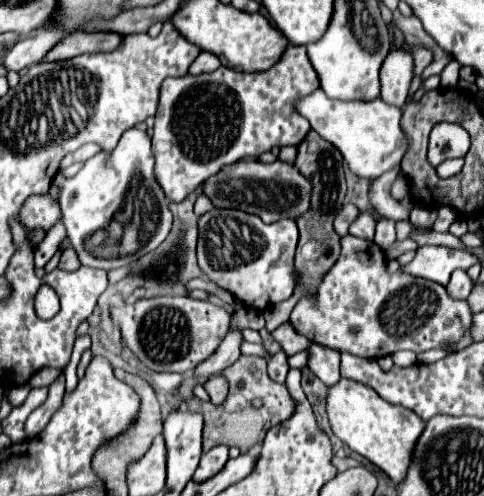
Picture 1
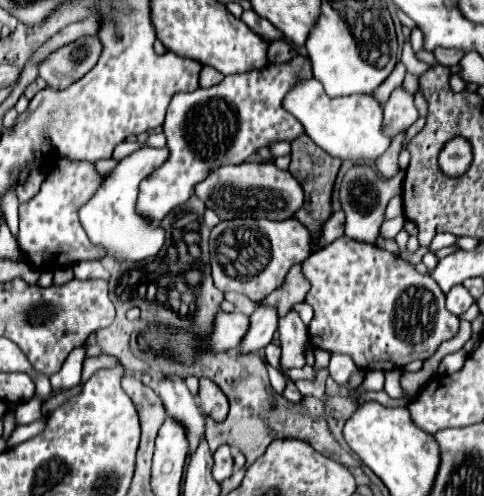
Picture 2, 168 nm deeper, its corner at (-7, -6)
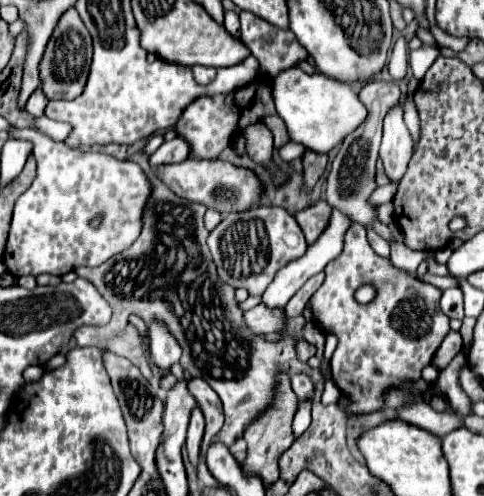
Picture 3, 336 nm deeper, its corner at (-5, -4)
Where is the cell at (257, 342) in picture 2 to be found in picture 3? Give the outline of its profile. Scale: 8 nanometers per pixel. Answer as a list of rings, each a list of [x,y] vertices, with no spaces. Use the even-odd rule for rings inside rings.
[[[332,208],[330,222],[328,222],[328,226],[324,228],[322,236],[318,236],[318,240],[316,240],[314,244],[308,246],[308,250],[304,252],[304,256],[300,256],[300,258],[288,262],[284,268],[280,268],[280,270],[276,272],[272,284],[266,288],[266,292],[264,292],[264,296],[262,296],[262,302],[264,302],[266,306],[270,306],[270,308],[282,308],[282,306],[286,306],[288,300],[302,288],[302,284],[304,284],[310,276],[322,272],[322,270],[326,268],[326,264],[328,264],[330,260],[334,260],[334,258],[342,252],[342,246],[344,246],[344,234],[348,232],[350,226],[352,226],[350,216],[346,216],[346,214],[340,212],[338,208]]]

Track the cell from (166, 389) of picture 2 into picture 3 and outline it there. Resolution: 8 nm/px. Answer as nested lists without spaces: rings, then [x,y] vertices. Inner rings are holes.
[[[152,320],[150,324],[150,352],[152,352],[152,360],[160,366],[160,368],[170,368],[174,362],[180,360],[182,348],[178,346],[176,338],[172,336],[172,332],[166,328],[166,324],[162,320]]]

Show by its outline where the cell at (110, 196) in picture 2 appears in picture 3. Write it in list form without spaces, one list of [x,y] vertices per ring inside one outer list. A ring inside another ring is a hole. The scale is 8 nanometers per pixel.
[[[174,138],[170,142],[164,142],[152,156],[150,156],[150,166],[158,166],[158,164],[172,164],[172,162],[182,162],[186,160],[190,154],[190,146],[186,144],[184,138]]]

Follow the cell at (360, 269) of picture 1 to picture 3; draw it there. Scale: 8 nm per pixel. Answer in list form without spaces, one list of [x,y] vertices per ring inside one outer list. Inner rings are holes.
[[[354,224],[354,228],[350,228],[350,232],[346,232],[346,244],[344,244],[342,254],[340,254],[338,258],[334,258],[334,260],[324,268],[324,272],[326,272],[326,280],[324,280],[324,284],[318,288],[318,292],[312,296],[310,302],[312,302],[312,310],[314,310],[314,320],[320,324],[320,328],[326,330],[326,332],[334,332],[334,334],[338,336],[338,340],[340,340],[336,352],[334,352],[334,356],[332,356],[332,360],[330,360],[330,370],[332,370],[332,380],[334,380],[334,384],[338,386],[340,394],[346,396],[346,400],[348,400],[348,404],[342,406],[342,410],[348,412],[348,414],[354,414],[354,416],[378,412],[378,410],[384,408],[384,396],[386,396],[392,388],[398,388],[402,382],[416,382],[416,380],[420,378],[422,368],[428,366],[428,364],[432,362],[434,352],[438,350],[438,346],[442,344],[442,340],[446,338],[446,334],[450,332],[448,318],[444,316],[444,312],[440,312],[440,304],[438,304],[438,302],[440,302],[440,296],[442,296],[442,290],[438,290],[438,288],[432,286],[432,284],[424,284],[424,282],[416,280],[416,278],[414,278],[410,272],[406,272],[406,270],[394,268],[394,266],[390,264],[388,258],[380,258],[380,256],[370,248],[370,244],[368,244],[368,240],[366,240],[366,228],[364,228],[362,224]],[[364,284],[376,286],[376,290],[378,290],[378,296],[376,296],[374,302],[370,302],[370,304],[358,304],[358,302],[352,298],[352,294],[354,294],[360,286],[364,286]]]

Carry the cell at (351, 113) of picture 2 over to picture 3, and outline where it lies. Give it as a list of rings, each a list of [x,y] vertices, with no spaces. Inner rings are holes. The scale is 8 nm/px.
[[[288,68],[274,76],[268,84],[272,88],[276,112],[288,128],[290,142],[304,144],[314,152],[332,150],[366,118],[366,108],[358,100],[356,90],[350,84],[330,80],[320,72],[306,74],[300,68]]]

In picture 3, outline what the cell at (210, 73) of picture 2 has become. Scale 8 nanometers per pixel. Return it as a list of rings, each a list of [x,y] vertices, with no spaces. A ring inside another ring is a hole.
[[[192,66],[192,74],[194,74],[194,80],[202,86],[210,84],[216,76],[216,70],[214,68],[206,68],[206,66]]]

